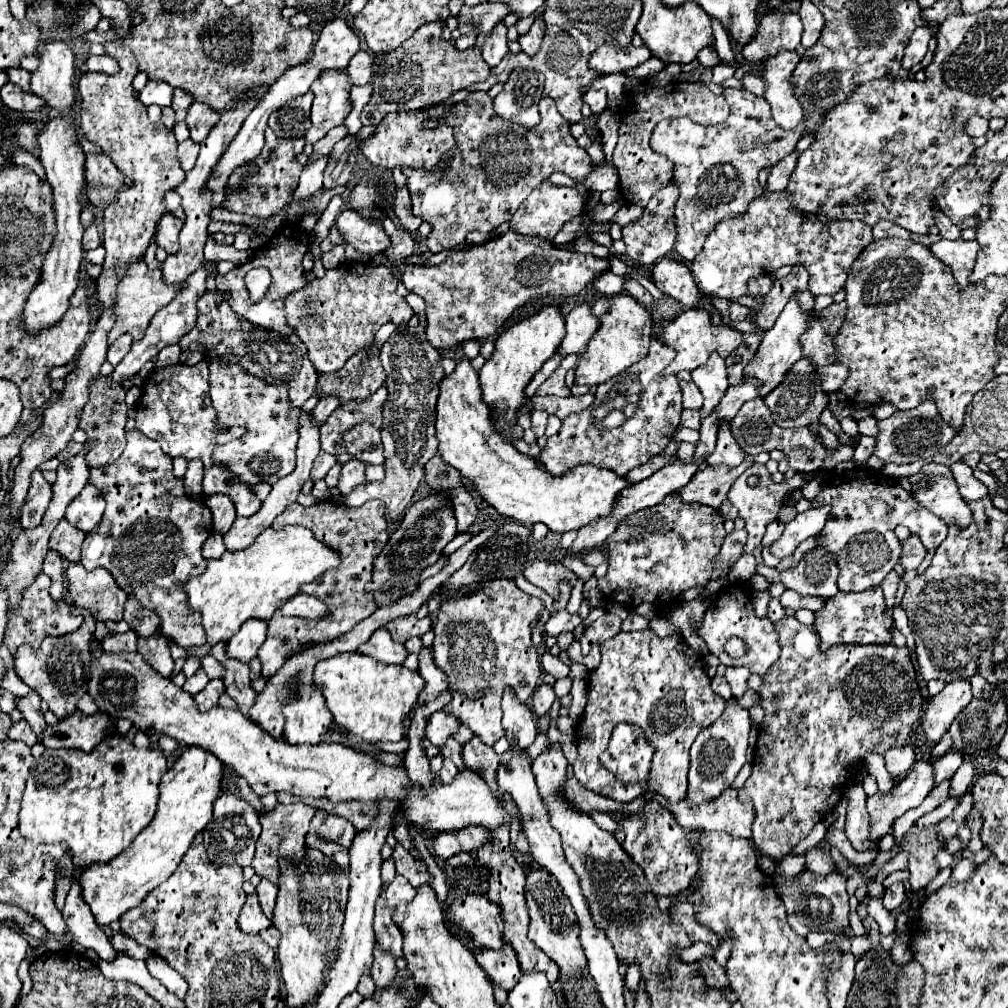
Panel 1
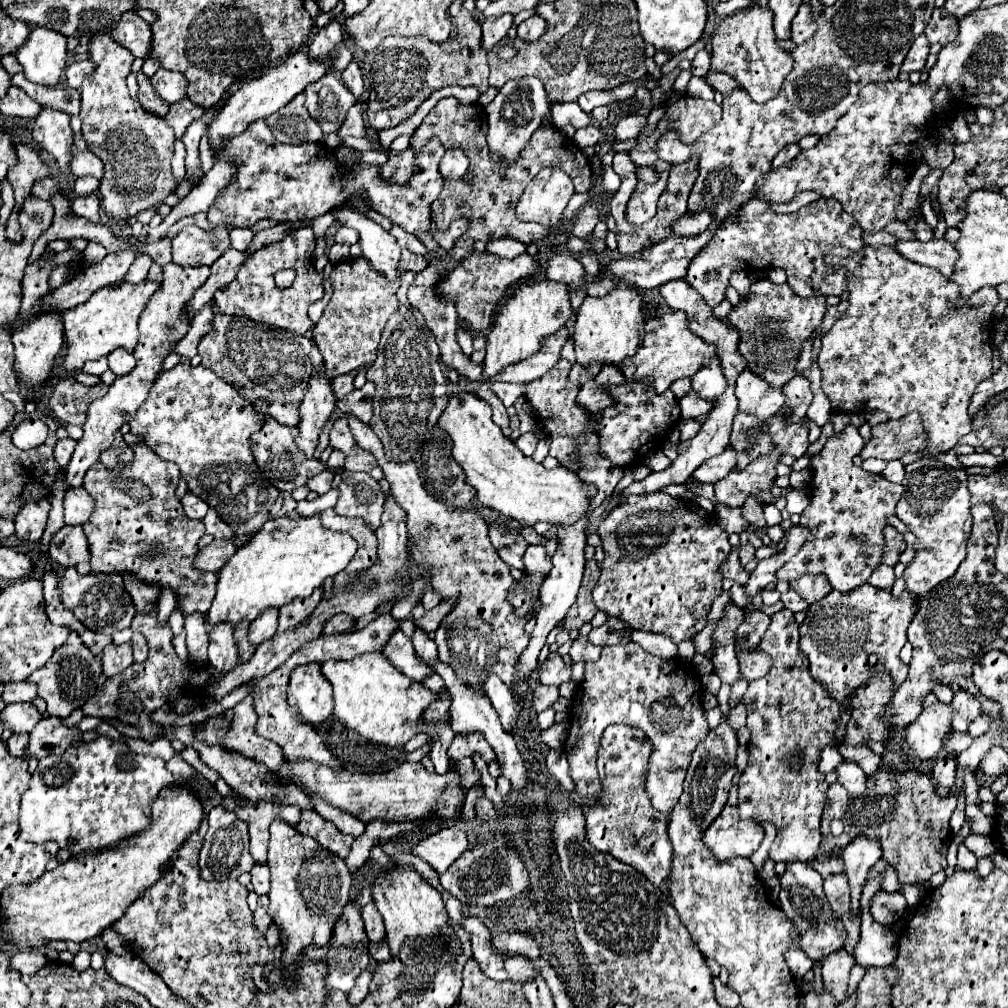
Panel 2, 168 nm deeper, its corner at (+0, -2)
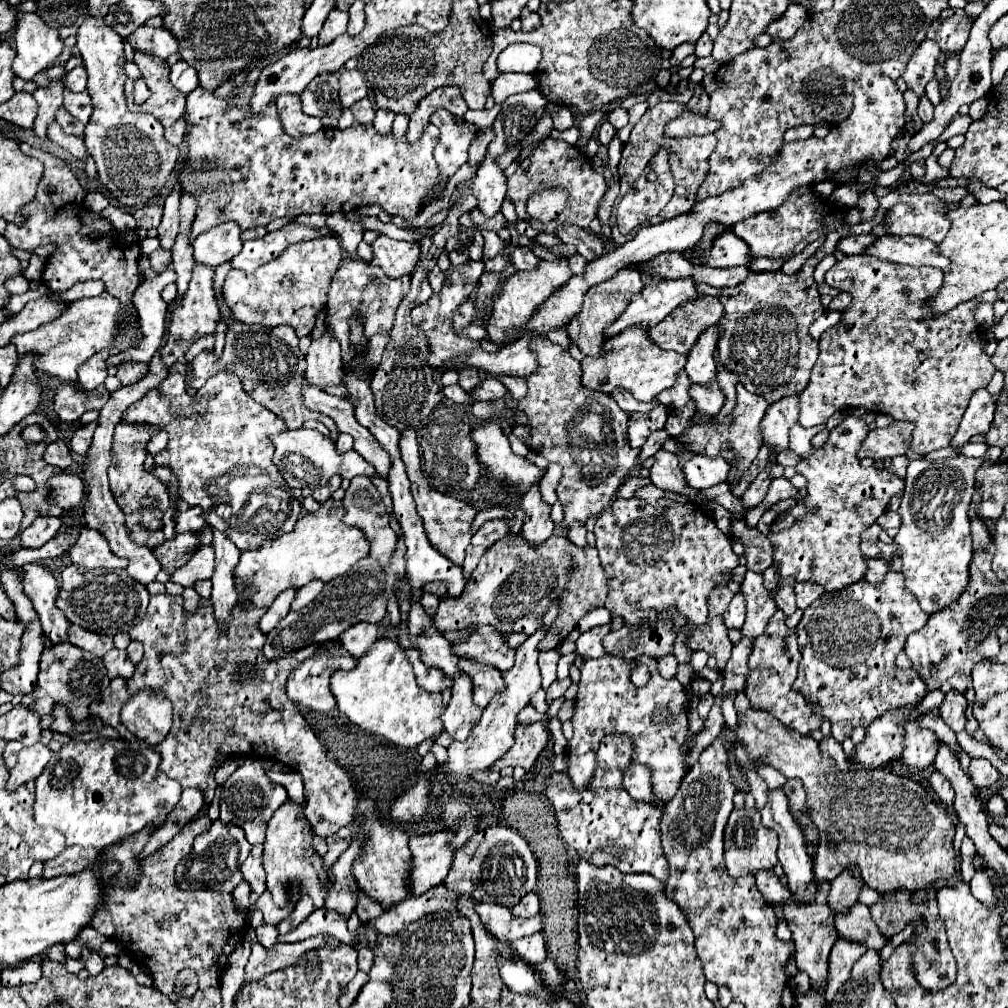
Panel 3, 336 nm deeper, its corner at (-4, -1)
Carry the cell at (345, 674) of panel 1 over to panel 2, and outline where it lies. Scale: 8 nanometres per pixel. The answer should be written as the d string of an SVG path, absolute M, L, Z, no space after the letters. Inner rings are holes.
M380 652L362 654L352 660L328 660L322 664L322 674L334 688L334 716L360 736L378 744L404 746L414 734L438 734L448 724L448 720L442 724L422 720L424 710L440 700L440 696L432 694L426 686L408 680L408 676L396 670Z

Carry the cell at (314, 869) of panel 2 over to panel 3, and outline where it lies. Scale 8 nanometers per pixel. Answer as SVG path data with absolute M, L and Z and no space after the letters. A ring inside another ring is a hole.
M286 801L280 809L274 811L268 821L266 841L264 841L264 869L266 869L266 885L274 897L276 905L286 905L292 895L292 885L298 881L298 895L308 895L314 901L314 909L324 907L326 895L332 889L330 869L324 865L324 859L312 847L312 829L310 823L300 815L304 807L296 807L296 803Z

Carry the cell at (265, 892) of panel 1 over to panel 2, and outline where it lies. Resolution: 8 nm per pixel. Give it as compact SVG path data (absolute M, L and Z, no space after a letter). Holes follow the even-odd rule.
M256 862L250 874L252 874L252 886L254 886L254 892L256 892L258 896L266 894L266 892L270 890L270 872L268 872L266 862Z

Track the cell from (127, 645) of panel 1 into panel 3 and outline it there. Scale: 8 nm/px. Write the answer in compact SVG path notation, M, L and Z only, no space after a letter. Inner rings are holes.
M110 649L106 655L104 655L104 667L108 669L108 677L114 679L114 677L132 677L134 673L134 663L130 661L128 653L126 651L120 651L120 649Z

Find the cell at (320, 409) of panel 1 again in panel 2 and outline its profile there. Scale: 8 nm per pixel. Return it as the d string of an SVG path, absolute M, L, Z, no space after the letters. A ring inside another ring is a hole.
M362 368L352 370L352 372L348 372L348 374L344 374L344 376L340 376L340 378L334 378L334 380L332 380L332 388L334 388L334 394L336 394L338 398L354 390L352 382L354 382L354 378L356 378L356 374L358 374L360 370L362 370Z

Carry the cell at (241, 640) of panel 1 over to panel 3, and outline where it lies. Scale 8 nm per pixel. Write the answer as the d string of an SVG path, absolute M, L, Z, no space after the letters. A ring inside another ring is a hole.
M284 591L284 595L276 597L276 601L270 605L270 609L266 611L266 615L258 623L258 629L262 633L272 631L288 615L288 609L290 609L290 603L292 603L294 595L296 595L296 591Z

